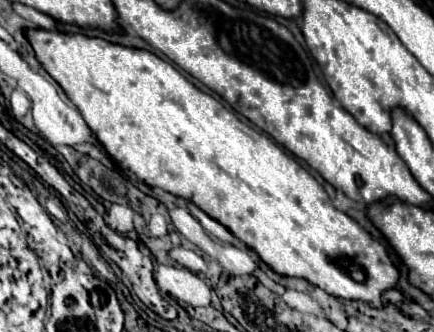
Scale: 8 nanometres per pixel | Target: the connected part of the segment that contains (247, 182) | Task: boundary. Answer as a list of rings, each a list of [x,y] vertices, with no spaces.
[[[25,29],[25,37],[31,43],[37,61],[41,63],[41,67],[61,85],[61,89],[65,91],[65,95],[71,99],[71,103],[79,109],[81,117],[85,119],[85,123],[89,125],[91,133],[95,135],[95,139],[99,141],[99,145],[105,149],[105,153],[117,161],[123,169],[131,171],[137,175],[139,181],[143,181],[149,187],[159,187],[175,197],[181,197],[185,201],[195,203],[197,207],[201,207],[209,217],[217,219],[219,223],[223,223],[237,239],[241,239],[247,247],[255,249],[257,255],[279,275],[287,275],[287,277],[303,277],[309,283],[321,287],[323,291],[327,291],[333,297],[341,297],[341,299],[363,299],[369,301],[369,305],[383,305],[381,301],[381,293],[385,289],[391,289],[397,285],[399,279],[399,271],[395,269],[393,261],[389,259],[389,255],[385,253],[385,247],[381,243],[377,243],[375,239],[371,239],[371,235],[349,215],[337,211],[329,199],[329,195],[325,193],[325,189],[287,153],[283,153],[283,149],[265,133],[259,133],[255,129],[251,129],[247,123],[243,123],[235,113],[231,113],[221,101],[217,101],[215,97],[199,91],[191,81],[187,81],[171,63],[163,61],[161,57],[157,57],[151,51],[145,49],[133,49],[133,47],[123,47],[117,43],[109,43],[101,37],[89,37],[83,33],[67,33],[67,31],[49,31],[49,29]]]

